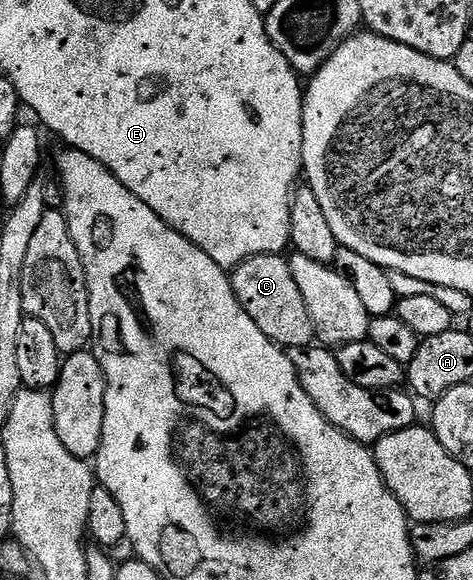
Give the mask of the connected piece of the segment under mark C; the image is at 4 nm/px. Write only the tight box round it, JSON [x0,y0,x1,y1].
[231,254,314,349]

